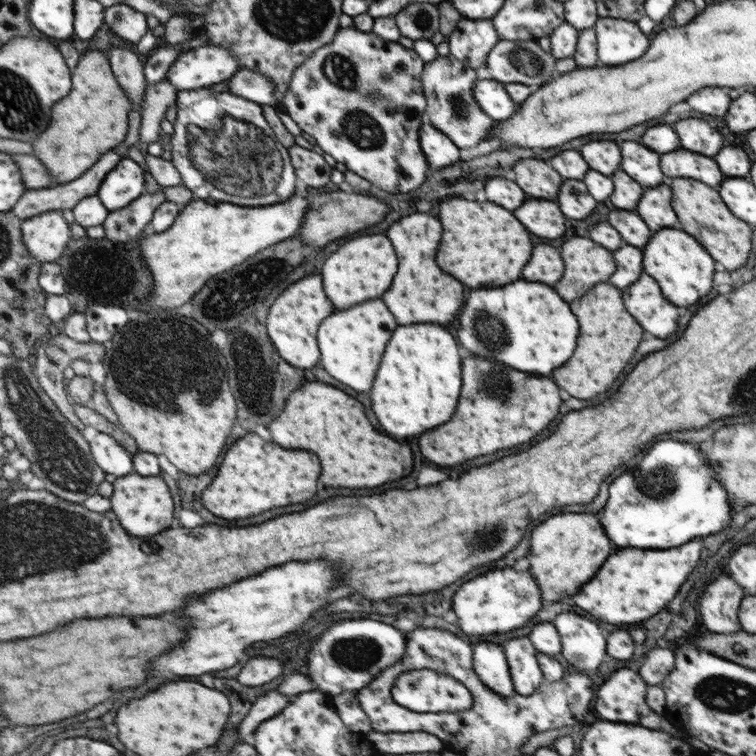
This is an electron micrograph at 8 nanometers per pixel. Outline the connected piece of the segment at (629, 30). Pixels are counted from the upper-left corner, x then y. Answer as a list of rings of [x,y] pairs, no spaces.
[[[599,17],[593,29],[596,33],[600,65],[620,66],[636,60],[651,45],[651,36],[642,33],[637,22],[622,18]]]

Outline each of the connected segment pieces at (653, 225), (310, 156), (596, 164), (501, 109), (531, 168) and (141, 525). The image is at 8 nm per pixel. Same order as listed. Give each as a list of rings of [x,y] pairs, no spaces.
[[[660,184],[658,188],[648,188],[643,192],[644,198],[638,204],[640,216],[644,216],[644,222],[650,230],[660,228],[676,228],[678,218],[672,208],[672,190],[666,184]]]
[[[296,143],[290,146],[288,153],[296,176],[303,180],[310,189],[323,187],[331,181],[331,172],[334,168],[328,165],[320,154],[297,146]]]
[[[590,142],[584,144],[580,154],[592,170],[598,170],[604,176],[612,176],[620,168],[620,150],[614,142]]]
[[[479,75],[473,87],[473,95],[478,106],[494,120],[506,120],[514,114],[516,104],[508,96],[504,83],[494,81]]]
[[[522,160],[514,166],[516,172],[516,182],[518,186],[534,196],[534,198],[546,198],[546,200],[554,200],[558,196],[562,178],[556,170],[552,170],[546,162],[542,160]]]
[[[133,474],[117,477],[113,482],[113,494],[111,508],[118,512],[120,524],[134,536],[148,536],[148,534],[158,534],[166,530],[172,524],[174,518],[174,504],[172,504],[172,494],[166,486],[166,482],[160,476],[140,476]]]

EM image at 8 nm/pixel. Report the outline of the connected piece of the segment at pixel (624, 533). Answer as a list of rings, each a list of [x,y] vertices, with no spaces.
[[[662,440],[636,464],[634,472],[630,470],[610,484],[610,498],[600,512],[600,522],[616,546],[656,550],[718,534],[732,522],[733,513],[726,489],[707,463],[703,447]]]

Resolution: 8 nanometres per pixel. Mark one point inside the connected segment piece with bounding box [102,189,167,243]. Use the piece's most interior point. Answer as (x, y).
(123, 225)

